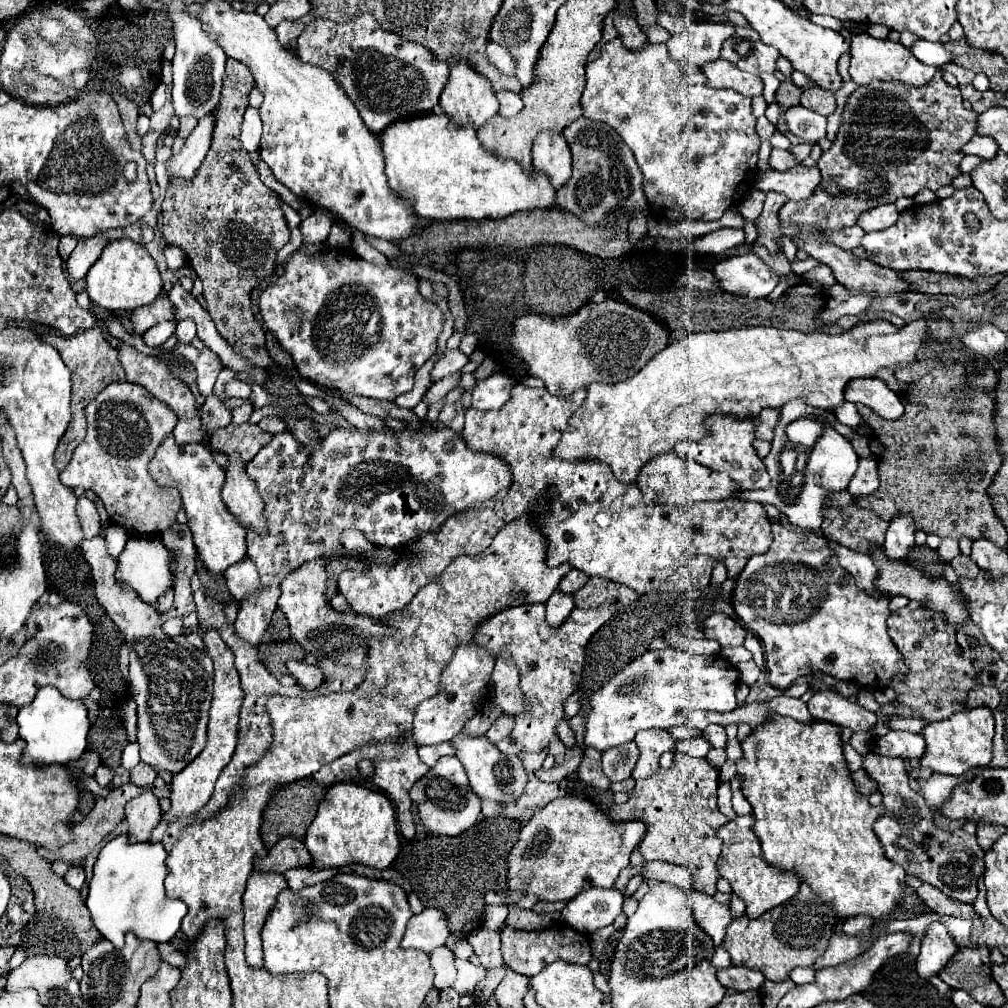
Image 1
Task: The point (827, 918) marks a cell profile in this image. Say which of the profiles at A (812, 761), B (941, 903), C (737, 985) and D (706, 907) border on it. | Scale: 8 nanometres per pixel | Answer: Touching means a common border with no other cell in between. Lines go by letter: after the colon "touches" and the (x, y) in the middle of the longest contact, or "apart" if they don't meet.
A: touches (822, 900)
B: apart
C: touches (751, 968)
D: touches (725, 930)

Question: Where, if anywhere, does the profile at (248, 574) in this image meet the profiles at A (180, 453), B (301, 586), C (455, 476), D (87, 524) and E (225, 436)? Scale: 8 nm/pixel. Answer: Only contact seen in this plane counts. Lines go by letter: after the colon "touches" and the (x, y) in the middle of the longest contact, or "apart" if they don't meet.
A: touches (233, 565)
B: apart
C: touches (259, 579)
D: apart
E: apart

